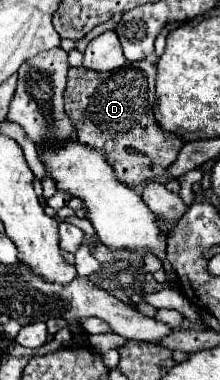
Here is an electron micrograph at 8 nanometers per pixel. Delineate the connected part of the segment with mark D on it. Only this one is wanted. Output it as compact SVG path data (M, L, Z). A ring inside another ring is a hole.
M147 60L131 62L111 72L95 72L81 66L81 68L71 68L67 76L65 112L75 124L79 142L99 148L107 156L107 162L113 164L113 170L115 174L119 174L119 180L123 180L129 186L145 184L147 180L159 180L165 174L165 170L177 160L177 154L185 144L179 136L171 132L163 132L153 116L155 78L157 78L157 66Z

